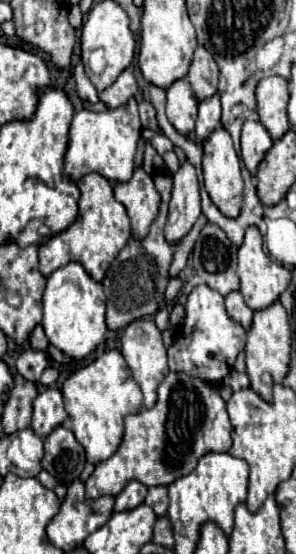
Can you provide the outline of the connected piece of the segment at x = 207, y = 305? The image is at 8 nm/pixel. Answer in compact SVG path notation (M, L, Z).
M198 285L188 295L184 323L174 343L168 347L170 371L184 371L196 379L202 379L204 383L216 385L230 373L236 355L242 349L244 349L244 329L228 317L224 309L224 297L218 291L210 289L208 285Z

